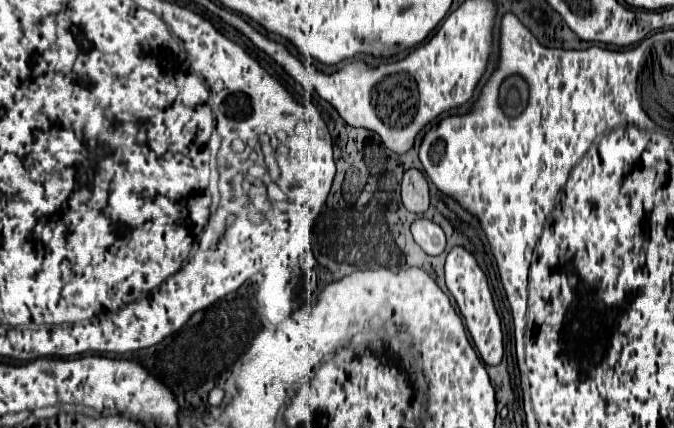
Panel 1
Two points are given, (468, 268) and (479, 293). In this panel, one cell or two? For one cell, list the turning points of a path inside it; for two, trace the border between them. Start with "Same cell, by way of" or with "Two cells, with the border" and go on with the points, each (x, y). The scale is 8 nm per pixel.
Same cell, by way of (468, 282)

